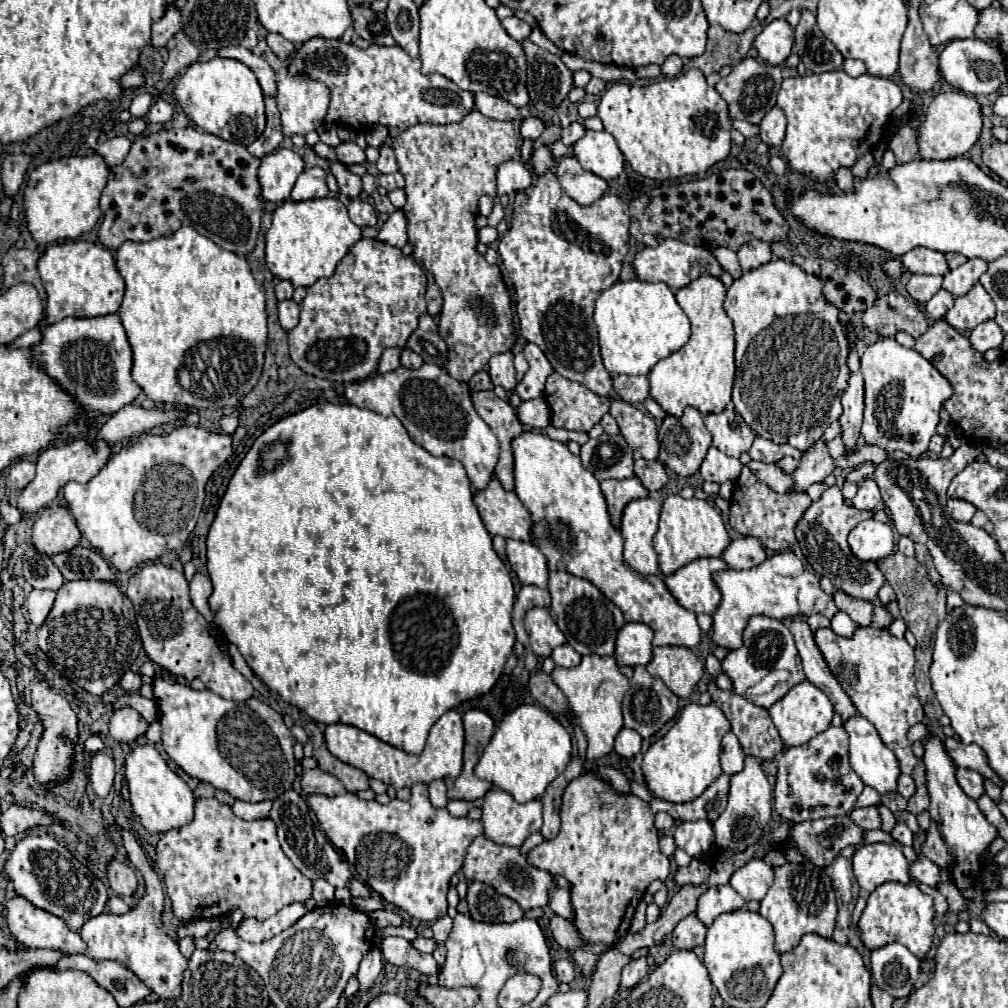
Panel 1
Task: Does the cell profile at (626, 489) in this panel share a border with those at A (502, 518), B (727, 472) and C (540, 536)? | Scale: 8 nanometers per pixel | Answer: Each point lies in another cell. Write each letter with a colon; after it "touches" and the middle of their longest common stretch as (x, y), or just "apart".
A: apart
B: apart
C: touches (607, 507)

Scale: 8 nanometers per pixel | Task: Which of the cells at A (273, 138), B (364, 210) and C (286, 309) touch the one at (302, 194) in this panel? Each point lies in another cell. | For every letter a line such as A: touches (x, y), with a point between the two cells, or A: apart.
A: apart
B: apart
C: apart

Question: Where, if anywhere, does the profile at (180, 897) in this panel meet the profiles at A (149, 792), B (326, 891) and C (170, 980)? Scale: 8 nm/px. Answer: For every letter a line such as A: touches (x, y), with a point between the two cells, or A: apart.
A: touches (184, 824)
B: touches (311, 887)
C: touches (164, 889)

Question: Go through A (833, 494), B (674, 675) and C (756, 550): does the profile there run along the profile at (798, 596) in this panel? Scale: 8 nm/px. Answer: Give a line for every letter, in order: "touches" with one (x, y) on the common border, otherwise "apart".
A: touches (809, 566)
B: apart
C: touches (749, 568)

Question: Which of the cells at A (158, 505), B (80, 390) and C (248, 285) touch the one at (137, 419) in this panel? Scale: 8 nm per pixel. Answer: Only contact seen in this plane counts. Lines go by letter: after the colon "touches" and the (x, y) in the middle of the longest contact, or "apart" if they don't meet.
A: touches (140, 434)
B: touches (122, 408)
C: touches (178, 407)

